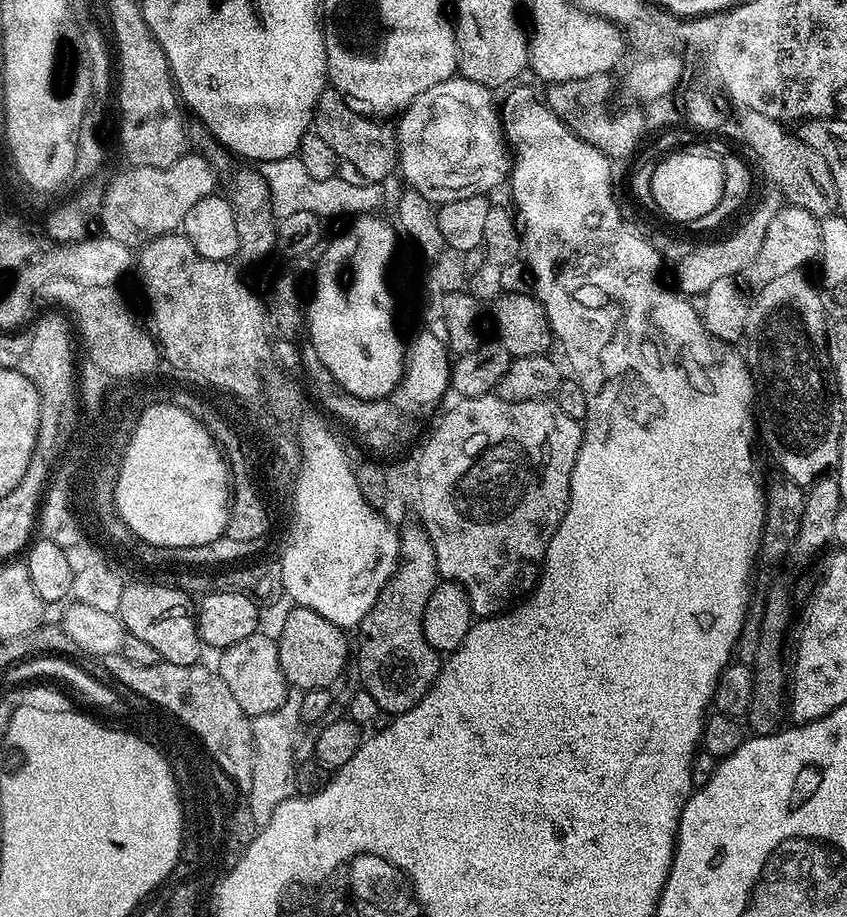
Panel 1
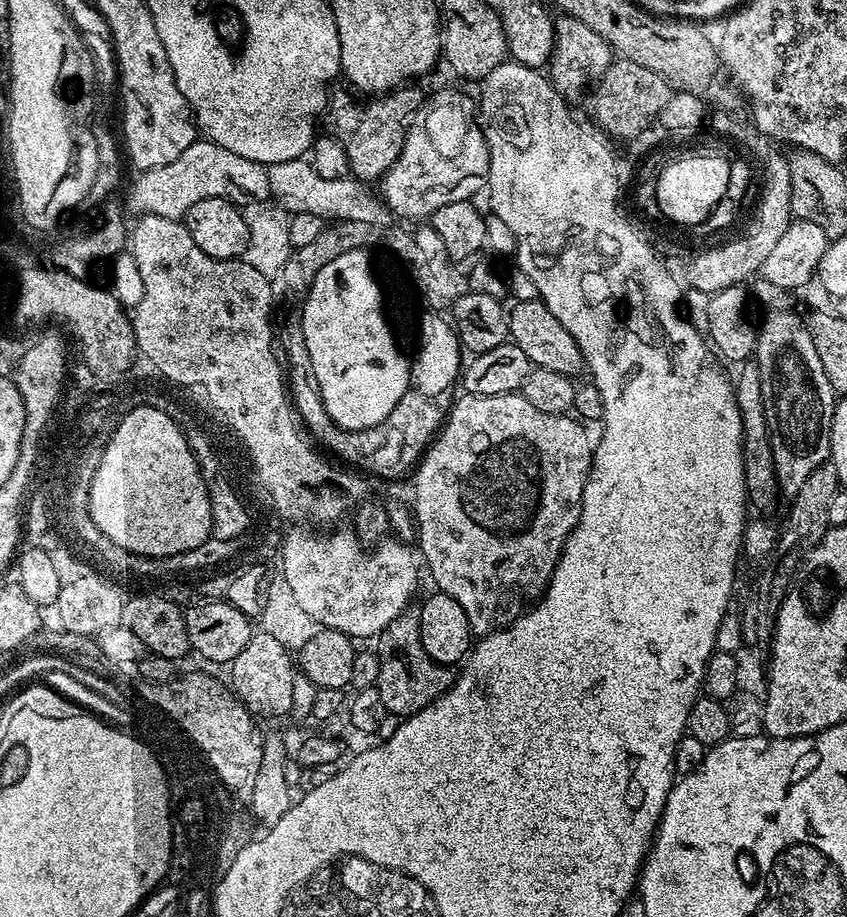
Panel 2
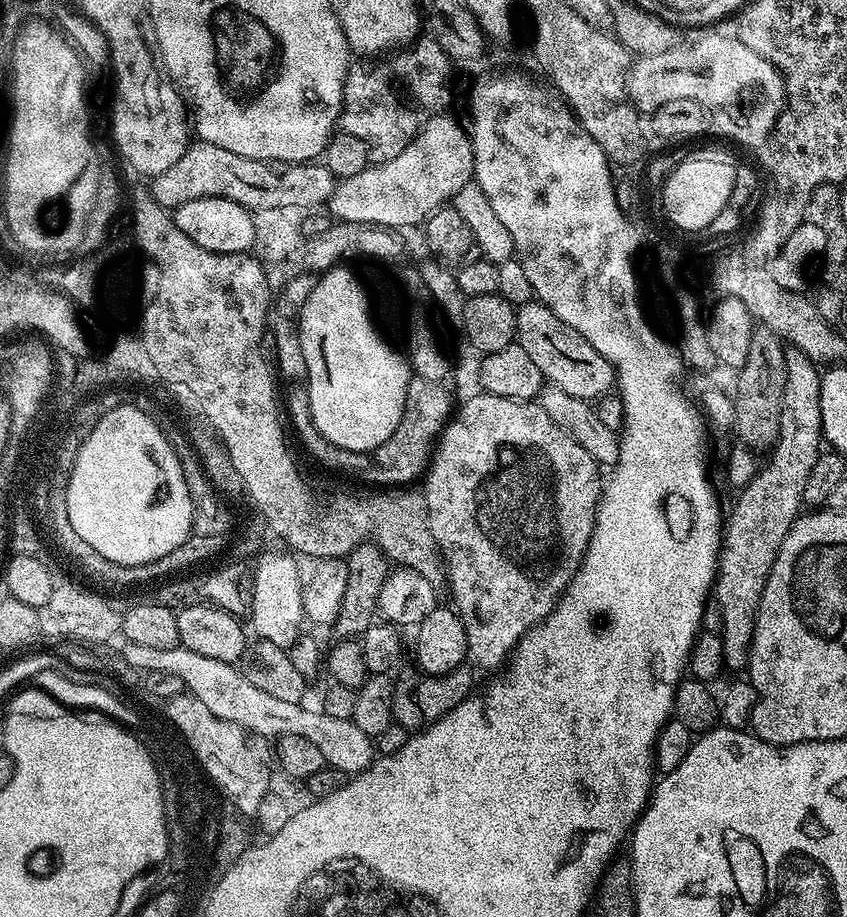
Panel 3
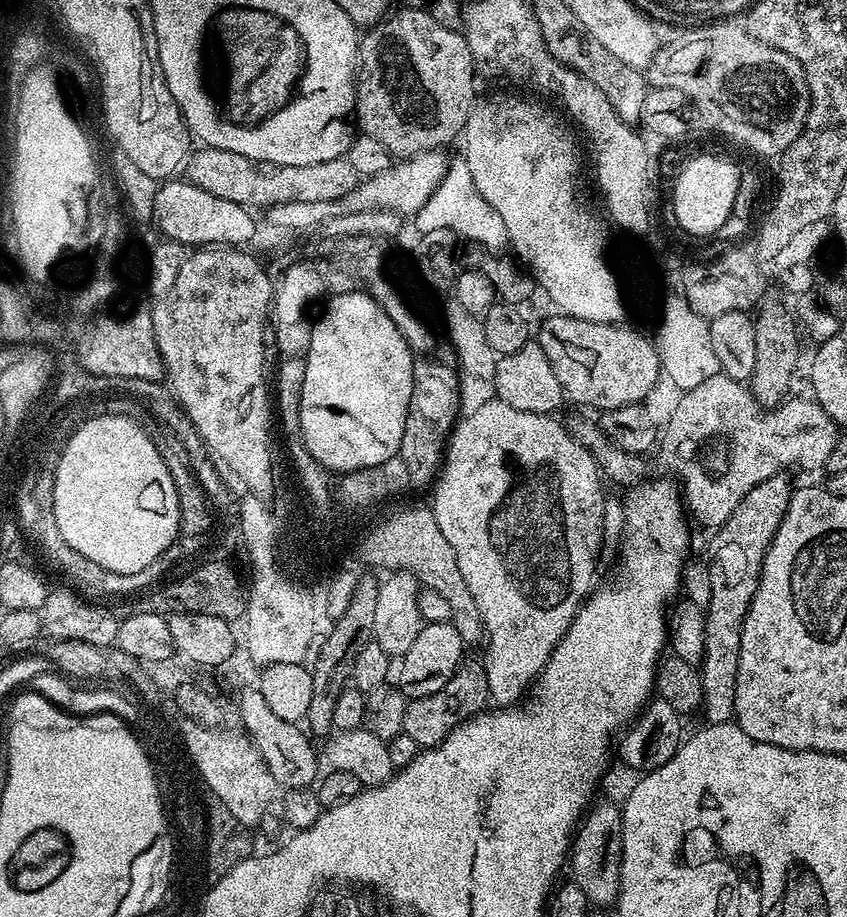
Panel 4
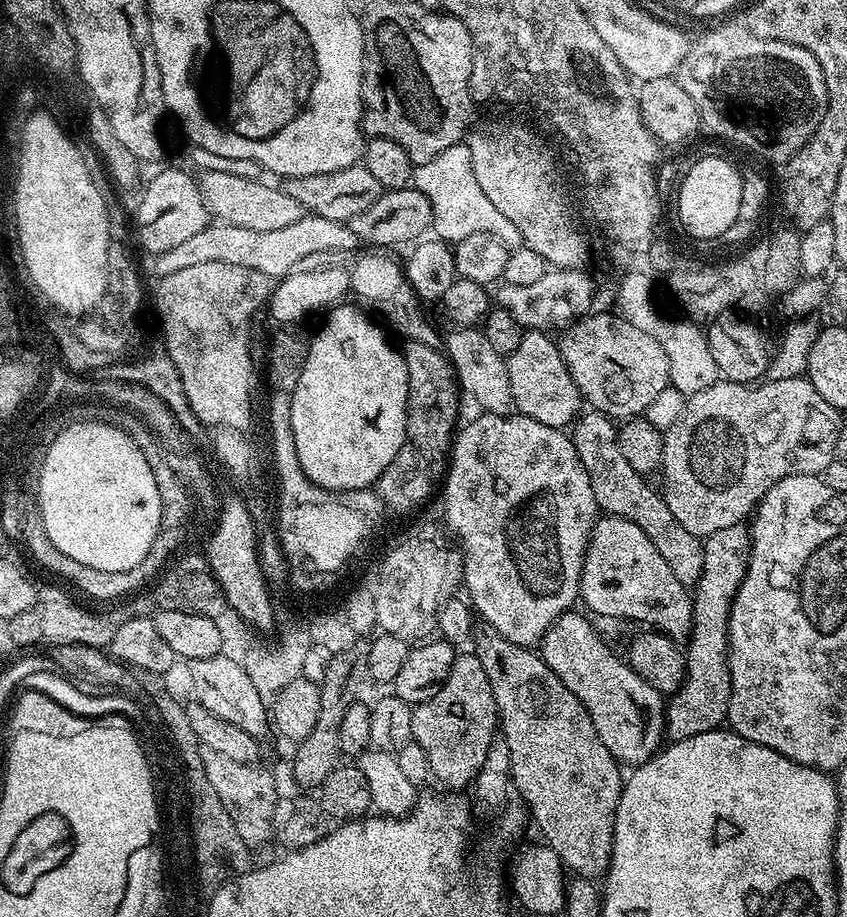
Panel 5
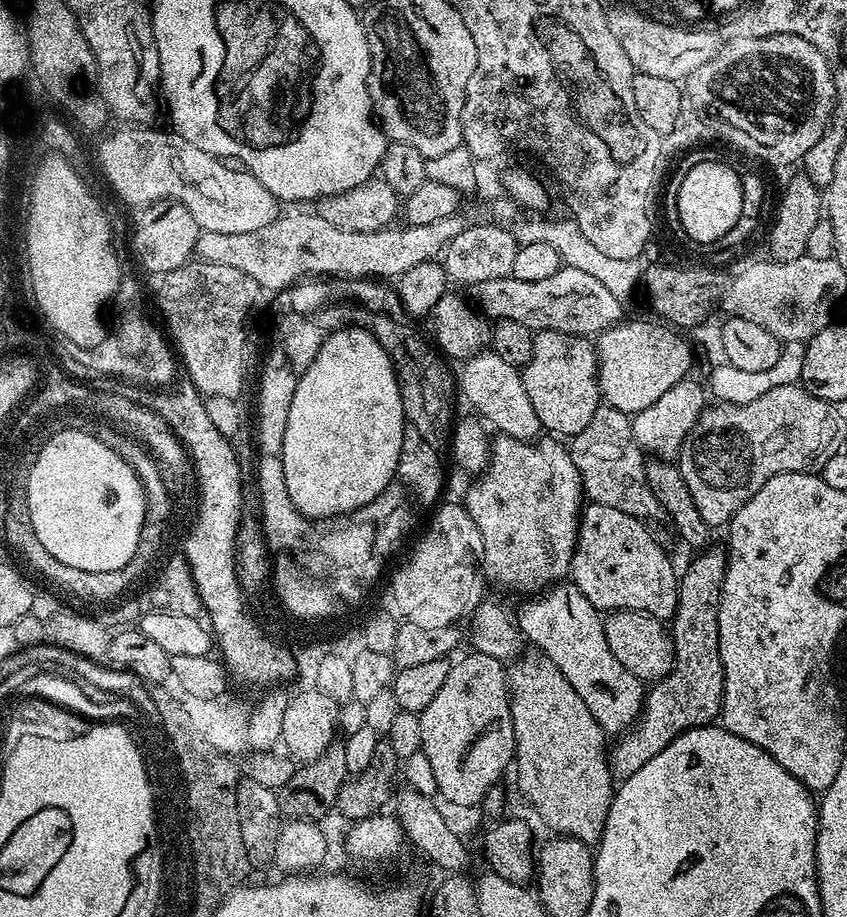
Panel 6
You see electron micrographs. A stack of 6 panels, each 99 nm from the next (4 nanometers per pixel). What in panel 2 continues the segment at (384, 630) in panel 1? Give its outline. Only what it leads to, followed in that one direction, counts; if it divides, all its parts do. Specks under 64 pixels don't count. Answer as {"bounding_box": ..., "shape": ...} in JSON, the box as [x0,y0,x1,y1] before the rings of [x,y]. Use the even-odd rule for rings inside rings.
{"bounding_box":[374,610,457,718],"shape":[[[409,610],[394,618],[394,622],[390,622],[390,626],[380,633],[378,643],[380,669],[374,687],[378,694],[382,694],[382,702],[389,714],[401,718],[413,716],[455,684],[457,669],[434,662],[422,646],[419,611]]]}

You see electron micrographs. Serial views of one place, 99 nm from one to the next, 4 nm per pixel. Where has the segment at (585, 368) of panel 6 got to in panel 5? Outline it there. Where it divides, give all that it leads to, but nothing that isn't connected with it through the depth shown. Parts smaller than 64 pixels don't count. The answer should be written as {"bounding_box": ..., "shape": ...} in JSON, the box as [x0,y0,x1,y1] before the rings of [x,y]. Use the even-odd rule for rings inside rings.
{"bounding_box":[506,331,582,429],"shape":[[[525,331],[518,350],[506,357],[510,374],[512,407],[542,426],[567,429],[581,415],[582,397],[562,354],[559,343],[549,333]]]}

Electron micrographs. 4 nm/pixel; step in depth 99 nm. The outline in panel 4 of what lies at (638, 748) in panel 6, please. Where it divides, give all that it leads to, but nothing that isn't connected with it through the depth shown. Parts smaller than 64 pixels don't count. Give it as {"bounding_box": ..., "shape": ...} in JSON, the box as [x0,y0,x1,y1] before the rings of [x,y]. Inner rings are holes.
{"bounding_box":[700,475,794,724],"shape":[[[787,475],[771,476],[766,482],[760,482],[738,502],[738,510],[715,533],[712,540],[712,560],[708,564],[710,572],[711,599],[704,621],[706,622],[706,650],[700,677],[704,687],[704,706],[702,716],[708,724],[727,724],[734,716],[734,694],[738,686],[738,654],[742,646],[742,626],[750,610],[750,602],[758,590],[762,562],[766,558],[774,534],[788,509],[788,503],[794,491],[794,484],[787,480]]]}

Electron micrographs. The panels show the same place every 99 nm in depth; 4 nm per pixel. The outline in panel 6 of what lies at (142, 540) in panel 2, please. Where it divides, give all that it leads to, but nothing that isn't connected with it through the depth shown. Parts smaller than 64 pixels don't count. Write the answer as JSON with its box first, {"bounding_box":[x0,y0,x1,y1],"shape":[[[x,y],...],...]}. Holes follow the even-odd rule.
{"bounding_box":[28,436,141,571],"shape":[[[57,436],[53,444],[48,444],[48,452],[40,455],[40,465],[33,471],[32,489],[29,490],[28,505],[30,506],[30,522],[34,522],[34,534],[38,534],[38,542],[58,558],[58,562],[64,562],[67,566],[77,567],[78,570],[86,571],[118,571],[124,568],[132,560],[130,550],[136,545],[136,528],[138,526],[138,504],[141,502],[140,488],[137,487],[136,480],[116,455],[108,452],[107,448],[99,447],[97,443],[90,442],[88,436]]]}

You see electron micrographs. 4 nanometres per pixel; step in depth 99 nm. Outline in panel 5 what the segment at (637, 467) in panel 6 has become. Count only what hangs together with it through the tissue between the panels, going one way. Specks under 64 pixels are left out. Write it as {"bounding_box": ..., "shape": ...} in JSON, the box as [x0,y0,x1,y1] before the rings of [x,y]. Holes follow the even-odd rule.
{"bounding_box":[570,410,703,588],"shape":[[[588,410],[577,417],[570,435],[579,460],[590,475],[597,507],[607,515],[626,517],[636,526],[641,526],[662,558],[666,560],[678,582],[682,582],[687,588],[695,587],[702,574],[703,539],[683,527],[682,522],[678,521],[666,506],[663,495],[657,489],[655,491],[648,484],[650,482],[640,476],[623,457],[619,429],[615,421],[602,412]]]}

